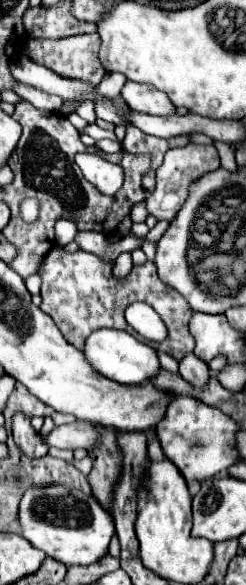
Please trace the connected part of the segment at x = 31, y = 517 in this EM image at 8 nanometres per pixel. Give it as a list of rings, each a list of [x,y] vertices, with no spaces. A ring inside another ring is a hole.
[[[44,487],[26,491],[20,501],[20,525],[22,537],[66,567],[100,563],[108,555],[108,545],[116,535],[114,517],[92,495],[84,495],[72,487]]]

